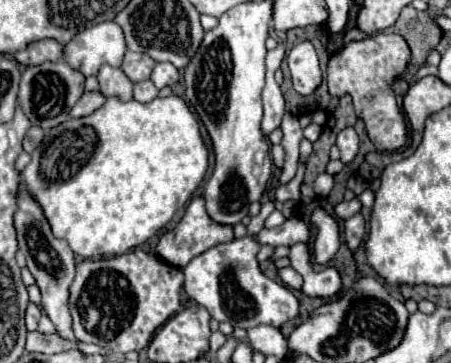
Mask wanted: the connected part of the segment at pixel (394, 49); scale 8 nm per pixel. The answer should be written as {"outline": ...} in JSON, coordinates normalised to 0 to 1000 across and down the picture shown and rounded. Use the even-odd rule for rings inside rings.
{"outline":[[[834,94],[807,110],[776,116],[727,165],[723,215],[732,259],[780,264],[789,320],[807,331],[816,380],[843,419],[874,419],[891,408],[905,386],[896,314],[869,248],[869,231],[900,198],[905,171],[909,171],[909,132],[887,94]],[[829,220],[843,231],[829,231]]]}

